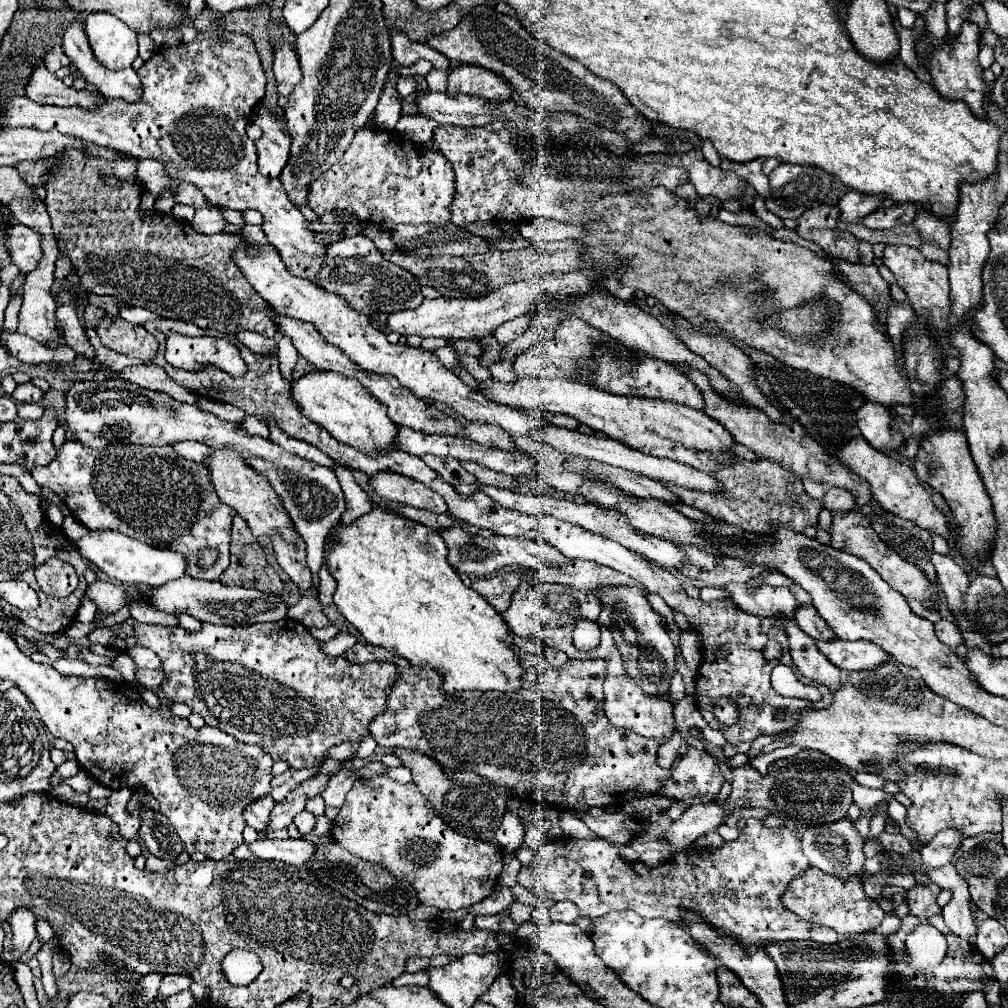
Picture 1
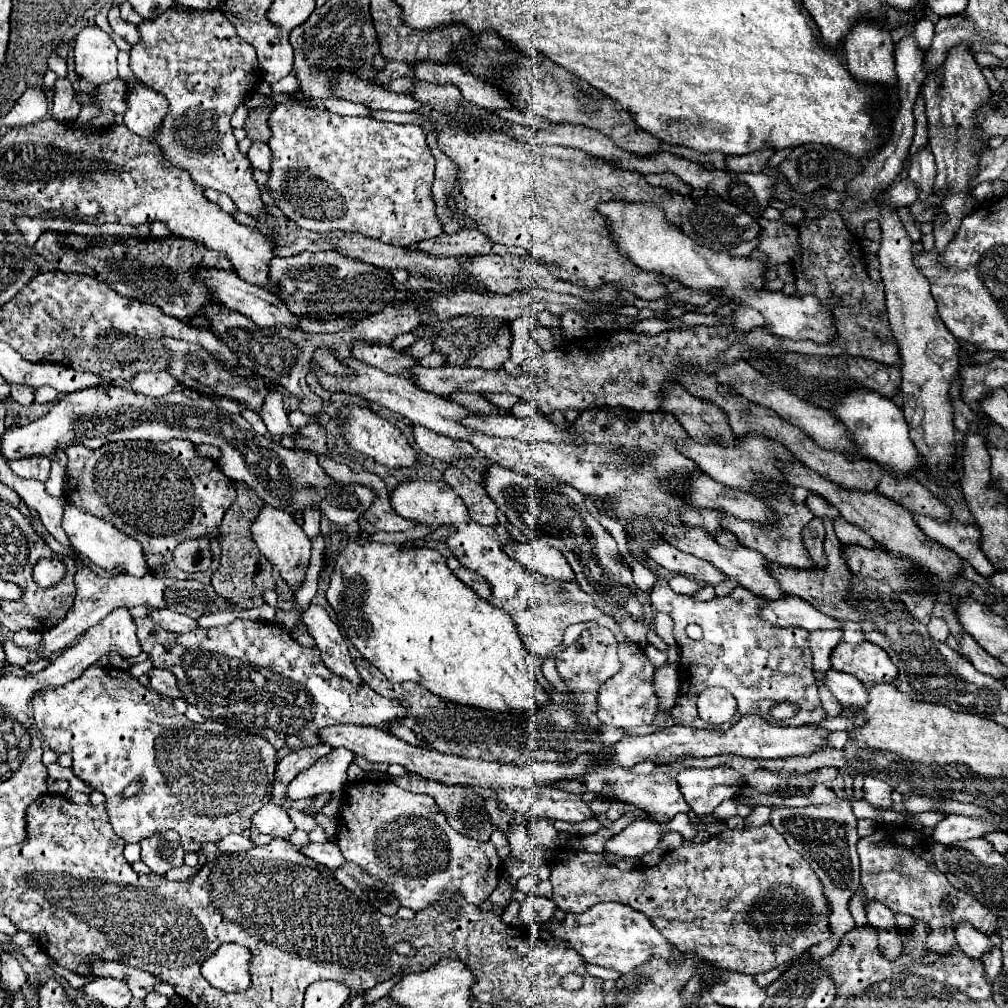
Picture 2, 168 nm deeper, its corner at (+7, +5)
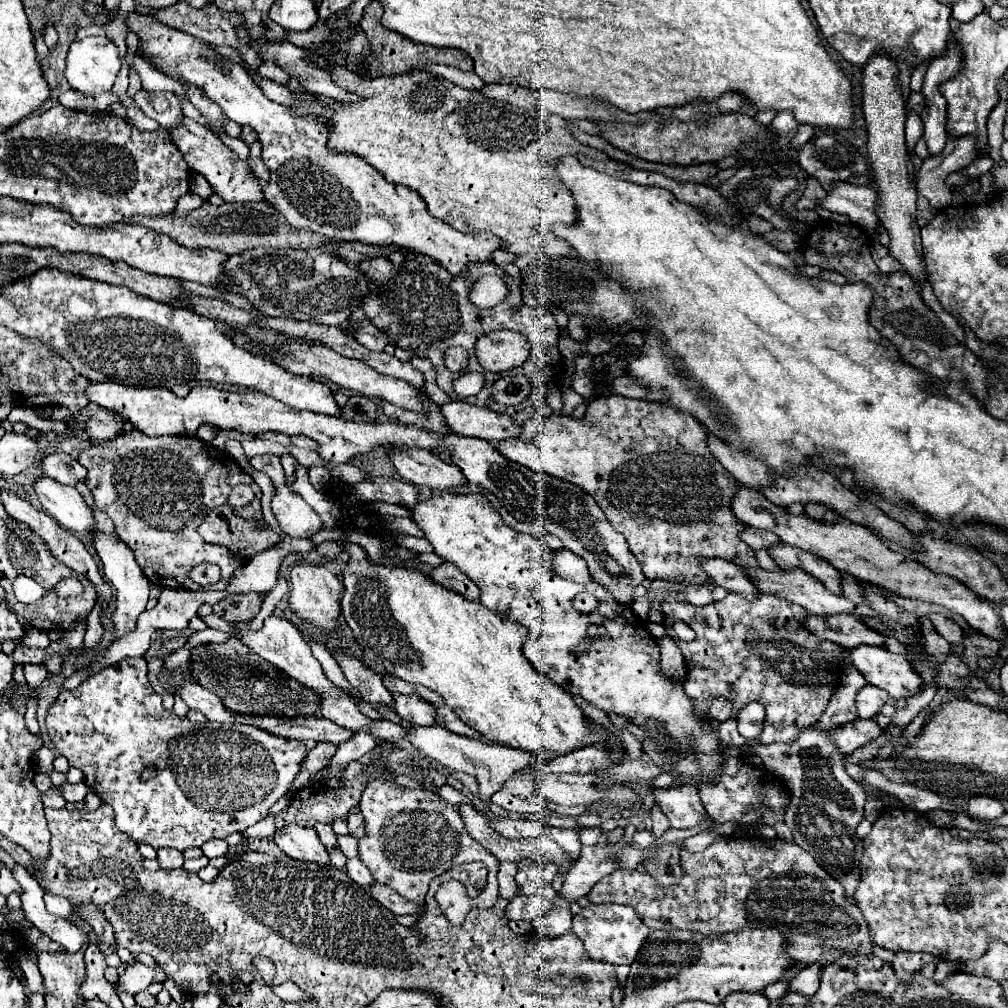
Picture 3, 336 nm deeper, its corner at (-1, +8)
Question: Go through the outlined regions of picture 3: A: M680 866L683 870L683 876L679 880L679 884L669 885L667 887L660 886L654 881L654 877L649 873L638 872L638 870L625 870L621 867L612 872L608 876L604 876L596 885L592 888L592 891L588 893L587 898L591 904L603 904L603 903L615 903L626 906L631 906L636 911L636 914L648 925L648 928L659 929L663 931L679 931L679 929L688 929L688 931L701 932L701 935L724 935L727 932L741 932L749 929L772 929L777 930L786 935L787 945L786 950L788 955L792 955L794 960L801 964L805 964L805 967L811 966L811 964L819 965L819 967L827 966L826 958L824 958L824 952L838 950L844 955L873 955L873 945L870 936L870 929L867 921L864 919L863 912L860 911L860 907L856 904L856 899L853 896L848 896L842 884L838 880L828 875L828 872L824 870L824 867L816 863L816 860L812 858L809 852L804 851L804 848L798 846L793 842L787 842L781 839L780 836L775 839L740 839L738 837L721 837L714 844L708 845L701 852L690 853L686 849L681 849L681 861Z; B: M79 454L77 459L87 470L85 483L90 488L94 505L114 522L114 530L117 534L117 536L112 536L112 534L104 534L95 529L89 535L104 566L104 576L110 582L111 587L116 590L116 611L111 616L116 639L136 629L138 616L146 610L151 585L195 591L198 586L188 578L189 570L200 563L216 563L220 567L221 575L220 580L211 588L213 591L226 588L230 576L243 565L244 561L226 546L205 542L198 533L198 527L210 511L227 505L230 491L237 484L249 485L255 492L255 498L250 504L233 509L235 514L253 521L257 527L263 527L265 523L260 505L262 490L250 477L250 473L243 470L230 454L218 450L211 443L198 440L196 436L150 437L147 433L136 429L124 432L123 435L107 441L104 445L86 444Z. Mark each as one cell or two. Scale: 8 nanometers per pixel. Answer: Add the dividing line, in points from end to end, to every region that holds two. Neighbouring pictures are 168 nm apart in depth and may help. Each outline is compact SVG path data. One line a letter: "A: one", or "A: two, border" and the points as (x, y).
A: one
B: two, border (117, 536), (134, 554), (143, 575), (151, 584)

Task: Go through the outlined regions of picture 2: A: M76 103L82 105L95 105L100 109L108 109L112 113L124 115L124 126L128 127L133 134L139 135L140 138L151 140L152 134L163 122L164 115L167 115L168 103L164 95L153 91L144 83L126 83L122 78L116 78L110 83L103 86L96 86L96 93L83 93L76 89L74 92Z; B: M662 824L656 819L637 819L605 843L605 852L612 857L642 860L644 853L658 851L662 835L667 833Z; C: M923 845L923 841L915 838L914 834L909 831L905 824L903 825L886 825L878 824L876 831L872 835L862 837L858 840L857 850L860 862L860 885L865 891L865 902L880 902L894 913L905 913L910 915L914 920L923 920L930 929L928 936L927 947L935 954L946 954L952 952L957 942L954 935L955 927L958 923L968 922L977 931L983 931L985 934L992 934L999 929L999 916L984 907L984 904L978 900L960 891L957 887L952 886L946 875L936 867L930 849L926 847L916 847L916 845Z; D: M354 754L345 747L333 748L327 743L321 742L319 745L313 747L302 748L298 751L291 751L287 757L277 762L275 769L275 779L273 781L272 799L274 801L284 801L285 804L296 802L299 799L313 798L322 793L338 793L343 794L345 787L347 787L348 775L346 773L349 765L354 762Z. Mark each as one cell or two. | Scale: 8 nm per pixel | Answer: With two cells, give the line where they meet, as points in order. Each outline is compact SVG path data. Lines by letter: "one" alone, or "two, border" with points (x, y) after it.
A: two, border (127, 83), (126, 109), (123, 114)
B: one
C: one
D: two, border (333, 748), (328, 754), (325, 754), (308, 768), (302, 770), (287, 785), (283, 800)

